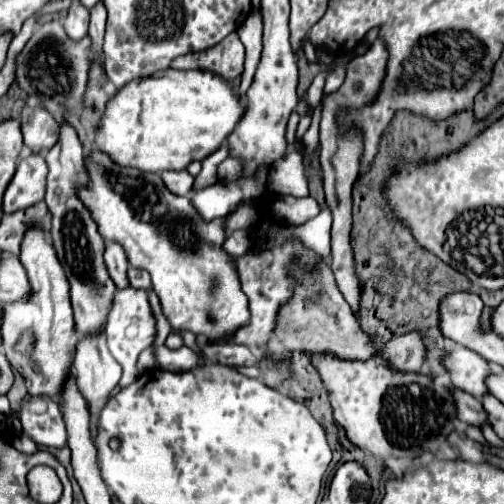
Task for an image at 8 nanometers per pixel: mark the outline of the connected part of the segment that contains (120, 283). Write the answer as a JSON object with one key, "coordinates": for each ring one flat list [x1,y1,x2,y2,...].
{"coordinates":[[107,241,105,243,105,265,107,265,107,271,109,271,109,277,113,279,113,283,117,285,117,289,125,289,129,283,127,283,127,267,129,267,129,261,125,257,125,251,123,247,117,243,117,241]]}

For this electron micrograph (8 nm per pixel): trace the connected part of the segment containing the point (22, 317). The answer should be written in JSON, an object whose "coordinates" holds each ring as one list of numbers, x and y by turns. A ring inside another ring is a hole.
{"coordinates":[[29,229,29,233,23,239,21,245,21,263,27,271,31,291,29,295,19,303,1,303,1,335,5,329,5,355,11,363,11,367,25,377,29,395,49,395,57,397,63,389,63,381,67,379,67,373,73,365,73,347,82,337,77,331,71,301,69,301,69,283,63,273,63,267,59,265,59,259,55,255,53,245,49,243,49,237,41,229],[31,329,37,337,35,351,29,357,23,357,15,353,15,343,19,335]]}

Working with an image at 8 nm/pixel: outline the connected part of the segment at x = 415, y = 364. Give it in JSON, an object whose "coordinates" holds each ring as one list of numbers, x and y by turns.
{"coordinates":[[413,331,407,335,399,335,391,339,381,351,381,357,387,357,395,369,399,371,413,371,421,369,427,359,427,347,423,343,423,333]]}

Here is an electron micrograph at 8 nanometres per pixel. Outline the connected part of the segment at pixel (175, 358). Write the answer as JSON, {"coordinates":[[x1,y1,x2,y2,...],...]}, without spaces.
{"coordinates":[[155,337,153,347,155,347,155,351,153,351,155,353,155,365,165,369,165,371,179,373,179,371,187,371,187,369,197,367,197,355,187,347,171,351,165,347,165,337]]}

